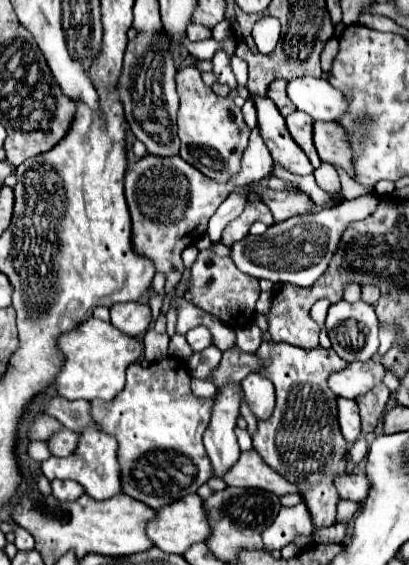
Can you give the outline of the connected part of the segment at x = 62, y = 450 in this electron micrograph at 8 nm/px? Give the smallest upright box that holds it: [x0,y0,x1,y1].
[48,428,80,456]

